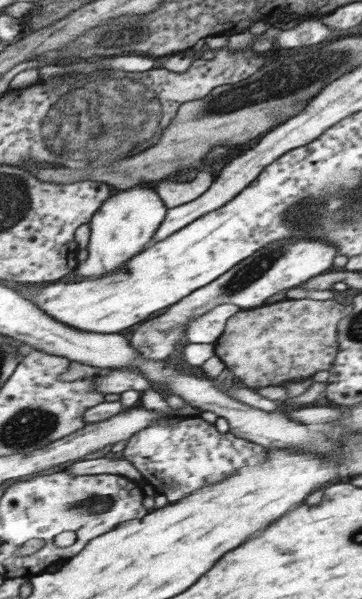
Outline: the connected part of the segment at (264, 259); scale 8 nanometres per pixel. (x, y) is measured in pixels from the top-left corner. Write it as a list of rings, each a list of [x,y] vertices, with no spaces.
[[[278,239],[272,243],[268,243],[264,248],[253,252],[246,262],[232,267],[223,274],[220,278],[214,279],[213,283],[206,284],[205,287],[198,288],[193,294],[186,296],[180,302],[173,304],[172,307],[166,308],[166,311],[160,315],[152,318],[152,320],[144,321],[142,325],[137,326],[135,332],[130,336],[130,346],[136,350],[136,354],[144,360],[164,360],[168,354],[174,352],[174,346],[180,342],[182,332],[188,328],[191,322],[197,316],[200,316],[206,311],[212,310],[221,304],[231,303],[236,308],[254,308],[254,306],[262,306],[262,300],[280,293],[282,290],[286,291],[294,287],[299,287],[300,284],[305,283],[308,279],[325,273],[327,269],[332,266],[332,260],[337,256],[336,247],[332,243],[320,241],[320,239]]]

